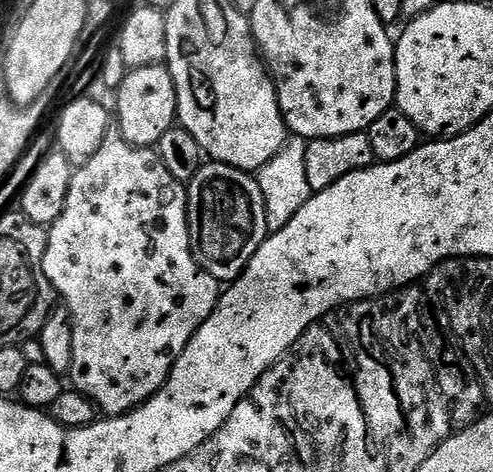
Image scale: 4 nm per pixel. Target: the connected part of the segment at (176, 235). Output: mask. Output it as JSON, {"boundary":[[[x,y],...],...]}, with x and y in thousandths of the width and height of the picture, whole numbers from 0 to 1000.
{"boundary":[[[223,280],[211,290],[211,303],[174,339],[168,352],[148,367],[142,381],[142,398],[134,415],[134,432],[126,441],[126,458],[95,481],[97,523],[89,544],[89,574],[93,593],[101,593],[108,617],[130,638],[128,655],[134,659],[146,691],[146,718],[150,720],[150,763],[142,786],[144,816],[164,835],[183,845],[197,871],[211,881],[258,877],[276,867],[300,843],[310,843],[320,826],[333,820],[333,807],[345,797],[365,748],[389,725],[389,714],[402,703],[402,695],[434,661],[434,653],[446,640],[450,621],[448,600],[438,595],[398,557],[385,517],[385,492],[381,489],[381,405],[375,388],[353,381],[345,373],[337,347],[329,347],[325,328],[314,316],[296,309],[264,305],[239,280]]]}

